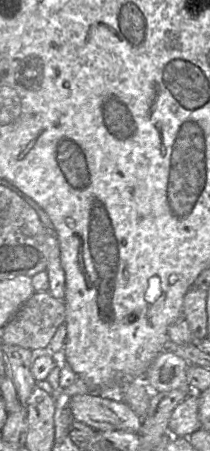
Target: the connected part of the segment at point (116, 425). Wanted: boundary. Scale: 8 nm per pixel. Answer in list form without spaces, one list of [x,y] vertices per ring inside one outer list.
[[[91,394],[75,395],[70,400],[70,410],[75,421],[95,431],[121,430],[138,434],[141,428],[141,419],[123,401]]]

